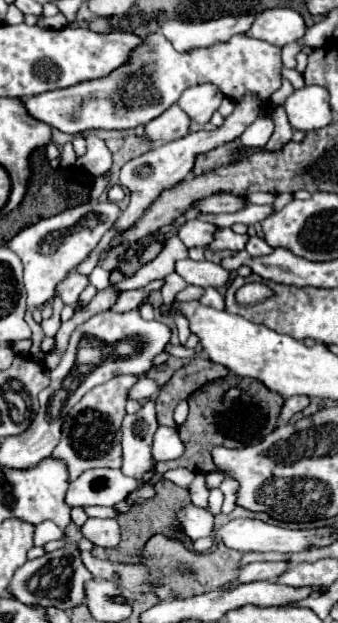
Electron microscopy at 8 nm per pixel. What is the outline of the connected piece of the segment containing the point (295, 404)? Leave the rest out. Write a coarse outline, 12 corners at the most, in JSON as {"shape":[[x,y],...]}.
{"shape":[[310,397],[286,399],[280,423],[310,405]]}

